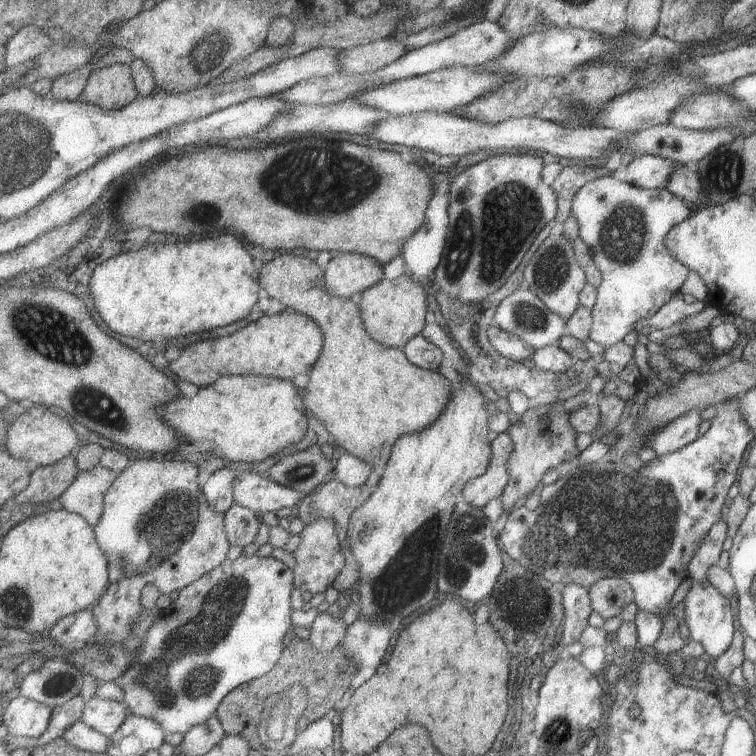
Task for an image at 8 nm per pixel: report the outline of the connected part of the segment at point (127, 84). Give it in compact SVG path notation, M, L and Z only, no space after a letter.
M115 64L94 70L80 101L107 110L126 108L140 98L129 65Z

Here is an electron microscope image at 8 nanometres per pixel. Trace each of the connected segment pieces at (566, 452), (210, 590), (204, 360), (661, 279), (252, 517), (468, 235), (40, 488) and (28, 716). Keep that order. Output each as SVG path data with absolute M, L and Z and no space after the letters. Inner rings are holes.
M530 402L527 410L519 416L519 424L507 426L506 434L513 441L514 449L507 460L509 483L500 498L505 504L505 510L509 512L529 498L547 470L557 470L565 460L580 454L575 446L577 432L569 425L570 413L561 408L560 402L553 402L540 417L537 407L538 405Z
M241 556L237 560L227 560L223 562L218 568L212 572L205 574L199 578L197 582L187 586L178 598L171 602L171 605L163 611L159 611L159 618L157 622L151 626L151 630L147 632L143 646L135 658L135 662L125 674L123 674L116 683L124 692L124 702L130 710L130 714L137 714L137 716L146 717L159 722L163 726L164 731L169 733L177 733L185 735L191 728L207 722L211 716L216 715L219 706L223 703L232 691L235 691L239 686L249 683L257 678L261 678L268 674L277 665L281 664L284 658L283 652L286 648L286 637L293 629L293 616L291 609L291 592L294 588L295 578L294 572L281 560L273 558L263 558L263 556Z
M293 311L281 312L273 316L264 315L249 326L222 338L199 341L186 347L176 361L170 363L172 373L199 388L215 384L223 376L265 376L293 380L295 376L311 373L317 360L322 356L325 336L319 324L309 316Z
M606 175L583 184L572 198L570 210L579 225L579 238L585 240L584 244L589 248L593 263L602 277L596 287L595 305L590 310L588 338L603 348L610 347L623 341L623 337L634 329L638 320L652 317L679 292L690 271L669 254L663 244L663 236L688 218L693 209L666 188L643 189Z
M235 504L226 512L225 516L225 526L230 544L244 547L249 546L251 542L254 543L261 523L260 516L253 510L249 510L241 504Z
M513 154L486 158L477 162L467 172L457 172L450 186L449 231L445 253L435 274L434 284L449 298L463 300L467 304L477 304L486 300L507 284L507 278L515 271L525 252L529 249L537 232L555 216L555 194L549 186L541 182L543 162L539 154Z
M71 455L53 465L39 465L32 472L29 488L15 496L15 504L49 504L61 499L80 473L78 460Z
M18 694L7 706L3 714L3 724L8 735L39 738L50 728L54 710L47 704L41 704Z

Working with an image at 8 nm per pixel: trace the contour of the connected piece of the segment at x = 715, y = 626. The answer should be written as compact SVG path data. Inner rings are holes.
M692 582L689 591L687 592L685 599L682 601L685 607L684 619L687 629L689 629L690 639L699 643L704 652L704 656L710 662L719 657L731 644L733 634L736 632L733 628L733 611L730 608L728 598L725 598L723 594L719 594L711 584L707 582Z

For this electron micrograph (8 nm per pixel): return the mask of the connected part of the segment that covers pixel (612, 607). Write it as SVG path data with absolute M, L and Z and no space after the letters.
M601 578L587 590L592 611L603 620L617 617L625 606L634 602L631 586L621 578Z

